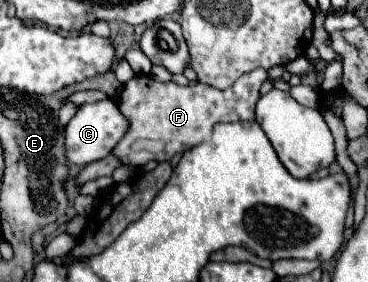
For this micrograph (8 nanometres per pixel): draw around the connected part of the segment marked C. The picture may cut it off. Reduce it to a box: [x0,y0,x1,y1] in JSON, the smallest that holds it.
[66,100,128,166]

